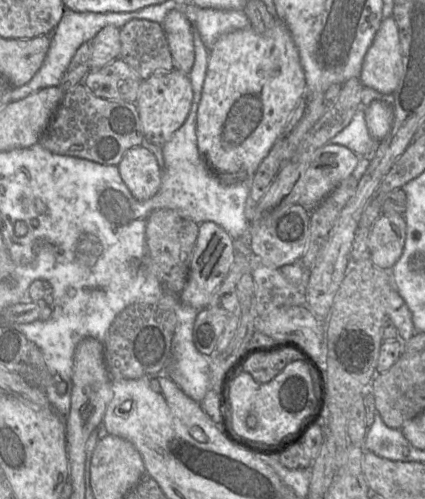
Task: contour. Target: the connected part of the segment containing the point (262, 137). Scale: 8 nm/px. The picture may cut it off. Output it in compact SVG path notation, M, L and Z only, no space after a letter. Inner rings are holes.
M274 16L274 24L264 34L256 33L251 27L233 31L222 35L210 49L206 76L202 88L201 101L197 111L196 135L197 146L207 167L220 178L223 183L252 183L252 179L262 161L270 152L274 143L281 137L292 113L301 100L306 99L306 80L303 67L301 65L299 51L293 41L291 33L286 24Z

